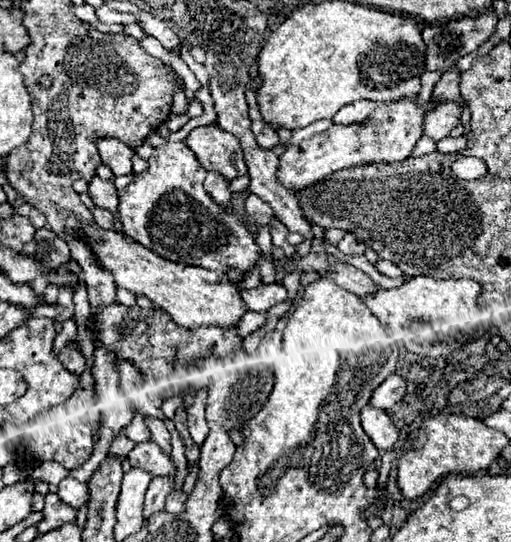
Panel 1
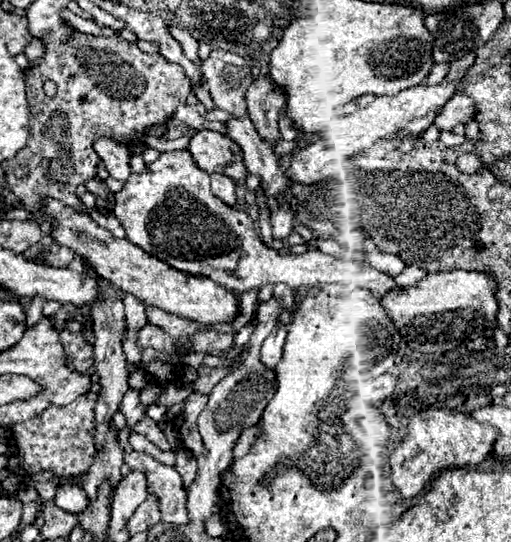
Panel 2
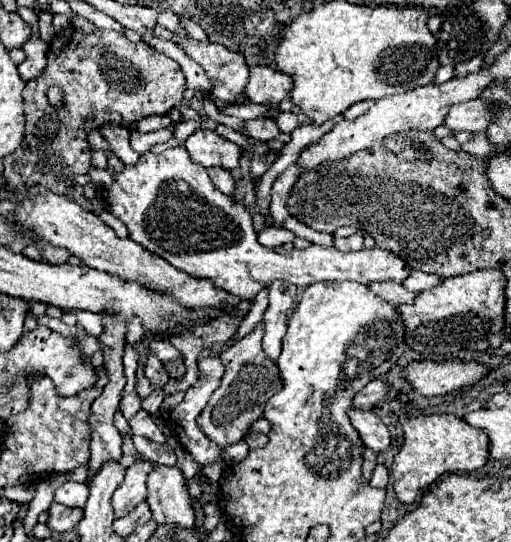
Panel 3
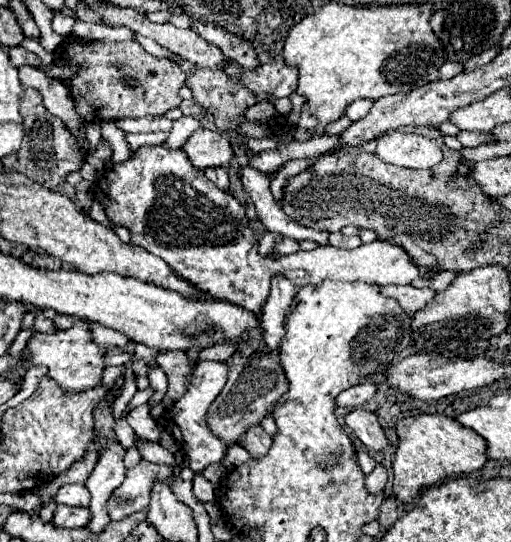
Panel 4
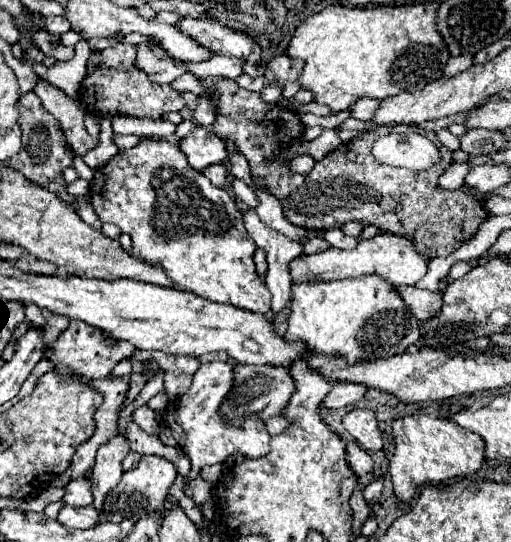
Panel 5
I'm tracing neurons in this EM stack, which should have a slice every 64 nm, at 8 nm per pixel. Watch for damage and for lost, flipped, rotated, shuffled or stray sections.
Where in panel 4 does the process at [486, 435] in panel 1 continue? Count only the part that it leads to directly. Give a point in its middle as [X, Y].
[432, 448]

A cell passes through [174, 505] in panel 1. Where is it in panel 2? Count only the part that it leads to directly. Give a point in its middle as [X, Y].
[164, 480]

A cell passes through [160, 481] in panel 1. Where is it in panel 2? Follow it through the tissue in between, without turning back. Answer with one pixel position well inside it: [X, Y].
[148, 514]

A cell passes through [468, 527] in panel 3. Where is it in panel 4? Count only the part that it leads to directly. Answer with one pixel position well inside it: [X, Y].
[470, 535]

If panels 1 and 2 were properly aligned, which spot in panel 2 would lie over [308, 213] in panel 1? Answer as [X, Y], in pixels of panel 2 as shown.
[313, 217]

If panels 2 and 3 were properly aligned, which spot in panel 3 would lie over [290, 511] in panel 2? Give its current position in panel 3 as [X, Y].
[290, 506]

